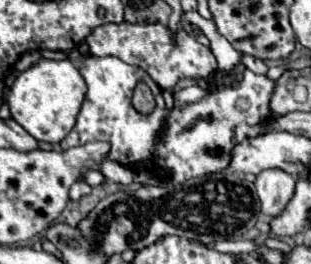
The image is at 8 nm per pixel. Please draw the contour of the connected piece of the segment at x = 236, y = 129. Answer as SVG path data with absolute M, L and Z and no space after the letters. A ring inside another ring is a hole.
M83 56L83 60L77 60L77 68L87 82L87 94L75 128L59 146L67 150L93 140L103 140L111 146L107 160L119 162L131 170L137 170L137 164L143 164L147 170L171 174L175 182L225 172L227 160L231 160L231 148L235 148L239 140L267 132L267 122L273 116L269 102L275 90L275 80L251 70L243 72L237 88L227 84L209 90L207 96L197 102L167 108L161 88L139 66L125 64L115 56ZM137 80L143 80L155 96L157 106L151 114L139 114L131 104ZM207 116L213 120L203 120Z

